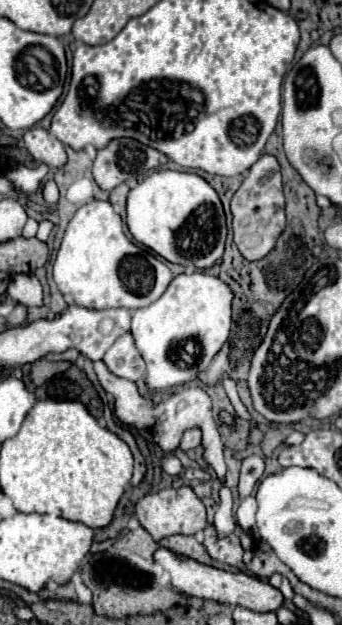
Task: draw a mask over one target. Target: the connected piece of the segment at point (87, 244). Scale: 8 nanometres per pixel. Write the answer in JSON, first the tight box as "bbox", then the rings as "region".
{"bbox":[53,200,173,310],"region":[[[95,200],[95,202],[81,206],[75,212],[75,216],[71,218],[71,222],[65,230],[61,248],[57,252],[55,264],[53,264],[53,278],[55,278],[55,284],[61,290],[61,294],[71,296],[75,300],[75,304],[79,304],[83,308],[95,308],[95,310],[129,308],[129,310],[137,310],[141,306],[149,306],[151,302],[155,302],[167,290],[169,282],[173,280],[173,274],[161,260],[157,260],[147,250],[141,252],[141,248],[125,236],[121,216],[113,210],[113,206],[107,200]]]}

